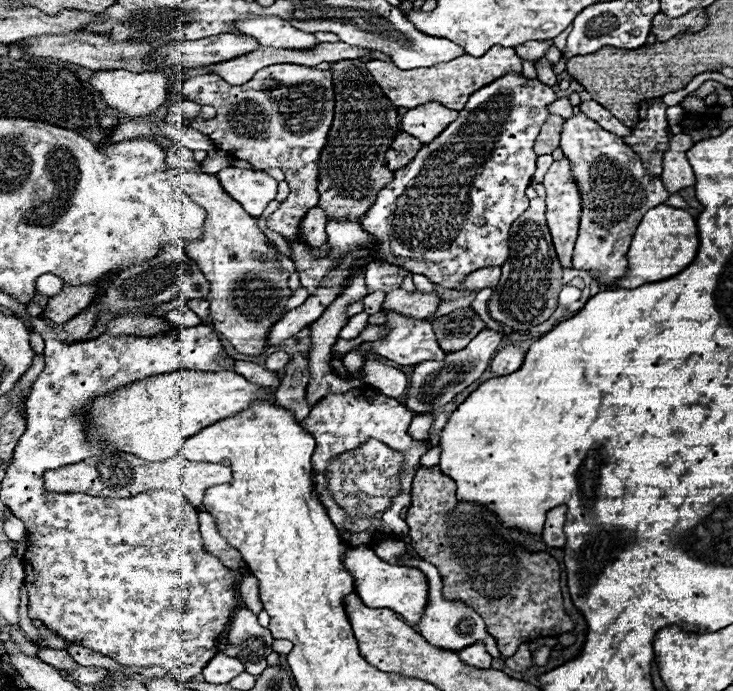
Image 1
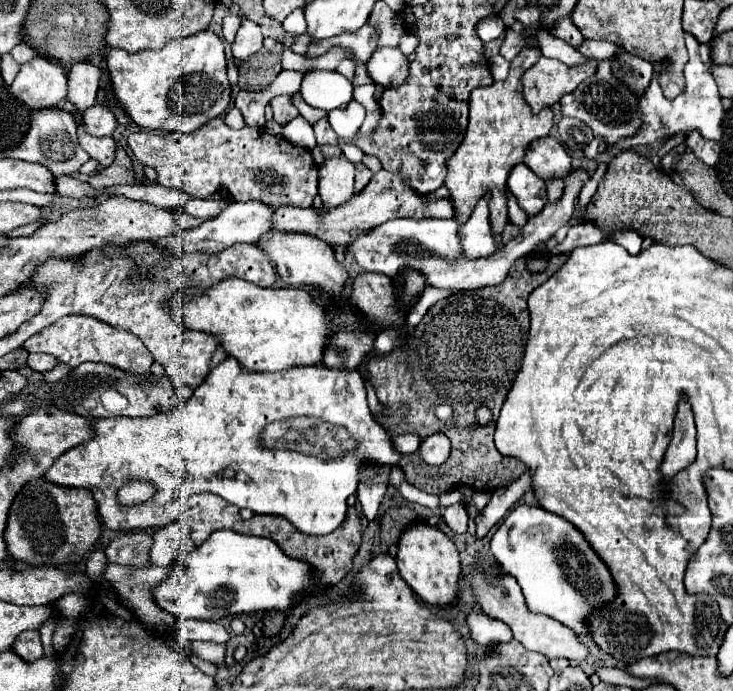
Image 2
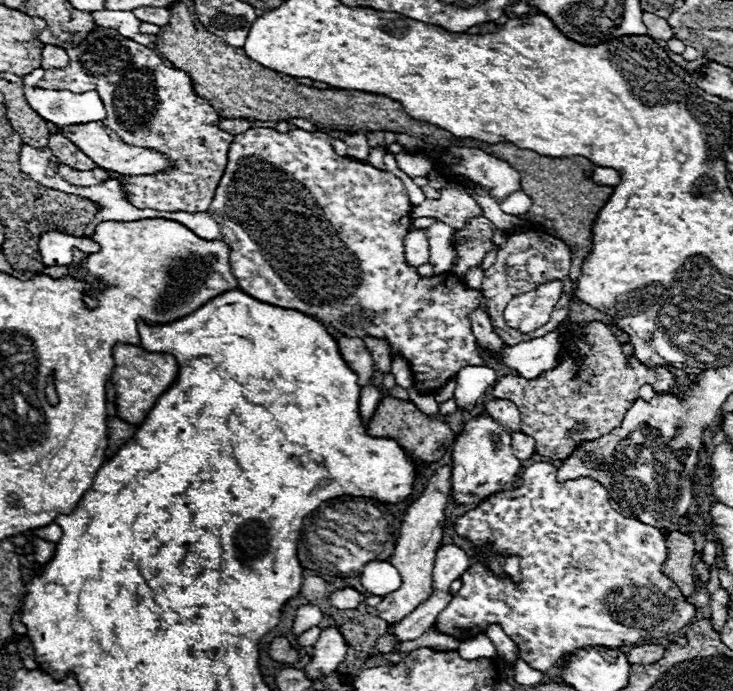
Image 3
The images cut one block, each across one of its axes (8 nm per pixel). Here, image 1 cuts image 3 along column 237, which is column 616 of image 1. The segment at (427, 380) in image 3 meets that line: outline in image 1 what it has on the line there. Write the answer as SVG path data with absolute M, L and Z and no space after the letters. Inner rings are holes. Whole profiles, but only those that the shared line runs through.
M582 112L564 120L560 148L574 164L574 180L578 180L578 186L582 188L584 210L580 236L572 254L572 266L576 270L598 272L598 284L612 284L626 274L626 252L638 220L642 220L646 210L664 204L670 194L662 186L660 178L644 172L638 154L634 154L634 150L630 150L620 136L606 132Z

